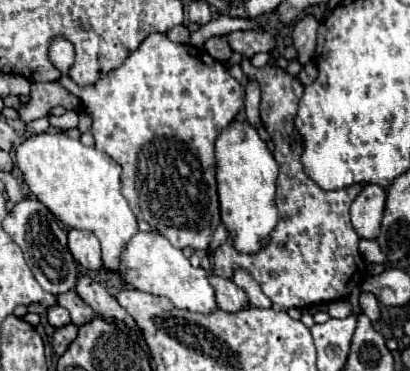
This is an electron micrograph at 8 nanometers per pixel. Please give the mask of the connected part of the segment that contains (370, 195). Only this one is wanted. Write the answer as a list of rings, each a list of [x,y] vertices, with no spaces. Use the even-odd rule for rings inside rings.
[[[367,184],[351,204],[351,224],[359,238],[373,240],[381,228],[381,216],[385,210],[385,190],[375,184]]]

